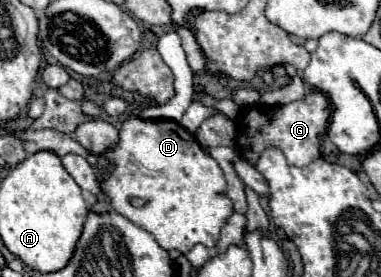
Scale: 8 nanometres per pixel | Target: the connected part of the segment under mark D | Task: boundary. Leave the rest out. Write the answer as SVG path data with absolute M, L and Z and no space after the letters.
M128 117L122 127L120 127L120 143L108 151L102 157L90 155L78 141L70 139L68 135L52 129L42 129L42 131L22 131L18 137L24 141L24 147L28 153L38 153L38 151L52 151L56 155L66 155L66 153L76 153L84 155L94 167L104 171L104 193L110 197L110 207L136 223L138 227L144 227L160 247L166 251L180 251L188 253L196 243L202 243L206 247L214 247L220 235L220 229L224 223L234 215L234 203L226 195L226 181L222 175L222 169L218 163L200 147L200 143L194 139L192 133L188 133L184 127L180 127L176 121L146 121L140 117Z

